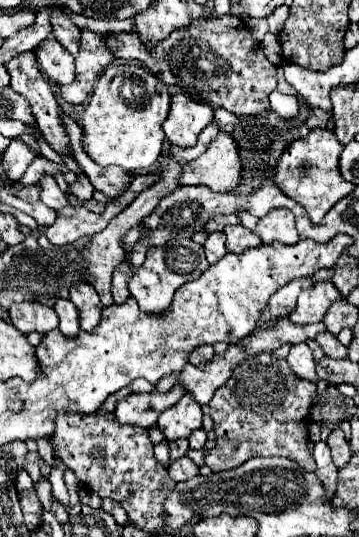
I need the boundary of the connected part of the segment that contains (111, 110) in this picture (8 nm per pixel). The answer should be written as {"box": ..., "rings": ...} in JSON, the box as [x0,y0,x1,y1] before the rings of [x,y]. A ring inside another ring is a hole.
{"box":[82,65,170,171],"rings":[[[108,65],[96,81],[92,97],[82,117],[84,149],[100,165],[118,165],[126,171],[148,169],[156,163],[164,131],[162,123],[170,111],[170,91],[144,65]]]}

